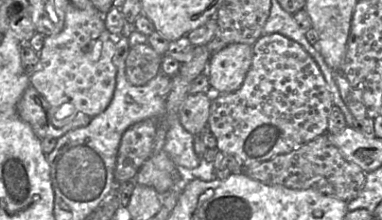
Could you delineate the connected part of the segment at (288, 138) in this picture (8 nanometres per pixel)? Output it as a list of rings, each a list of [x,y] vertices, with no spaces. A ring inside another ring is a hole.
[[[263,34],[252,45],[252,64],[241,87],[228,94],[212,94],[208,129],[217,140],[216,149],[235,156],[244,168],[291,152],[327,132],[333,104],[325,78],[308,52],[281,34]]]

